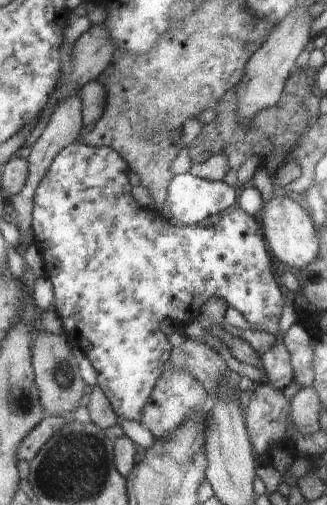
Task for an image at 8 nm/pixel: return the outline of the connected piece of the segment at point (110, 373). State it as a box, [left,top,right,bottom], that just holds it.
[32,141,282,422]

